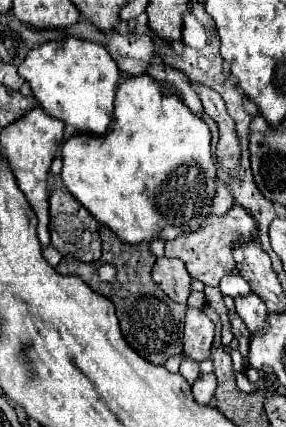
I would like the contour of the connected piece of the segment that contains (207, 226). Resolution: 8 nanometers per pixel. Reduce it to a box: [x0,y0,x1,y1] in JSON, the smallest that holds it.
[166,205,258,285]

